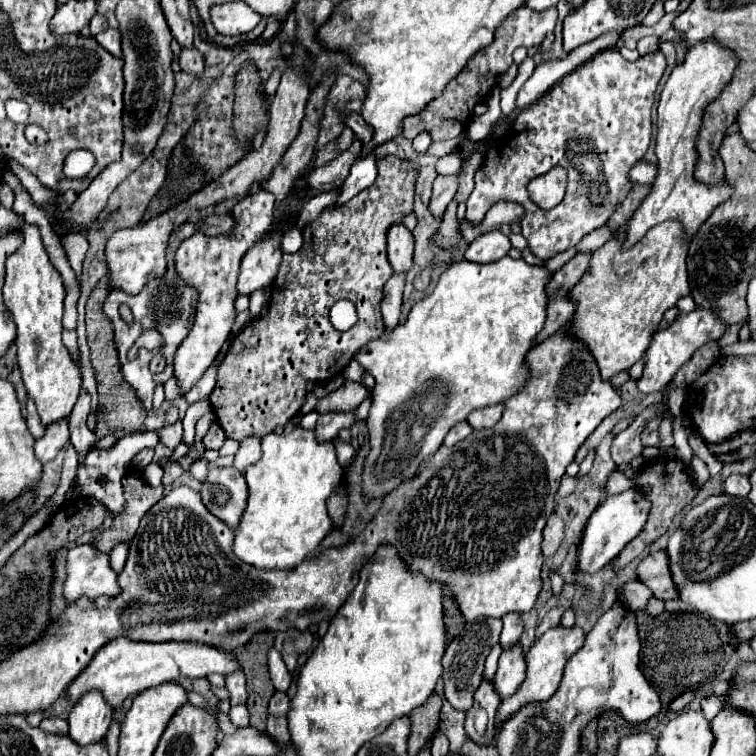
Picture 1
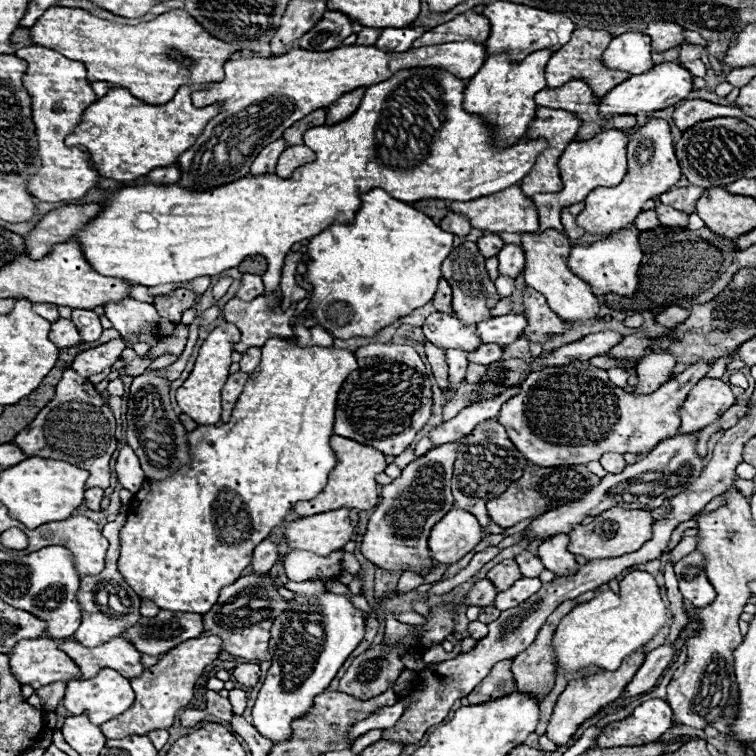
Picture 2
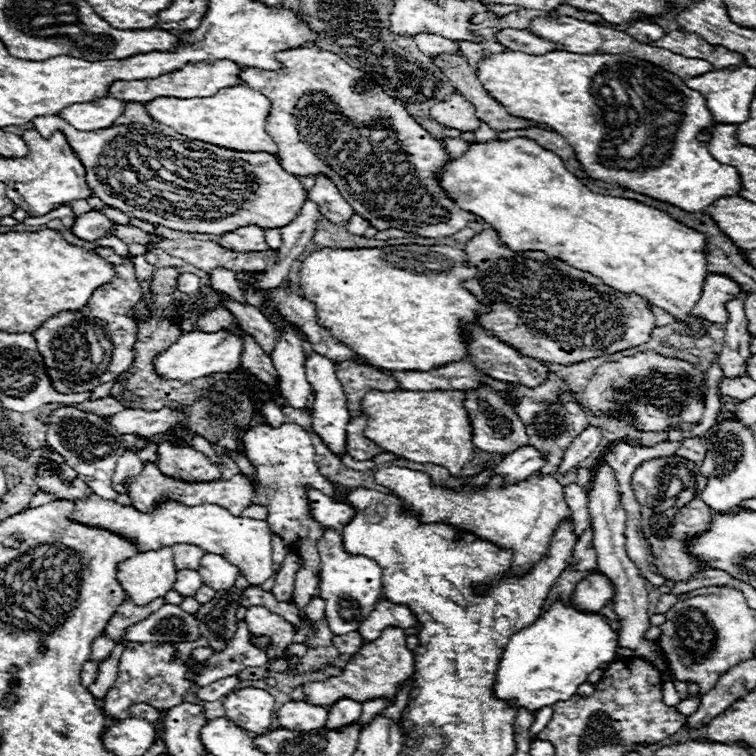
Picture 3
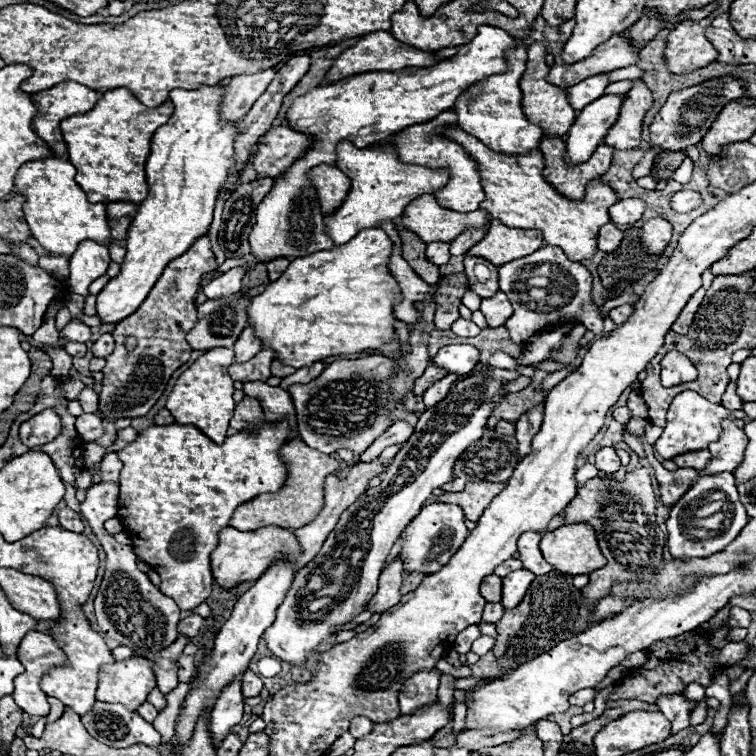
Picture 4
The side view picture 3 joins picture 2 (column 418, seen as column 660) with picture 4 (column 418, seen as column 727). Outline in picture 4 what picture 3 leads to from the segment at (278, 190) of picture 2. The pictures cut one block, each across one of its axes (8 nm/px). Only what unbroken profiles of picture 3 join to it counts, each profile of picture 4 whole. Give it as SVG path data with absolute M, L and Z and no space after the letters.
M342 140L336 146L338 162L336 166L352 180L352 186L344 202L332 212L324 214L326 234L336 246L352 240L362 228L374 228L382 220L396 220L402 216L404 208L422 194L434 194L444 188L450 180L448 168L426 168L418 164L404 164L398 160L398 150L394 144L378 144L370 148L356 148L352 142Z

